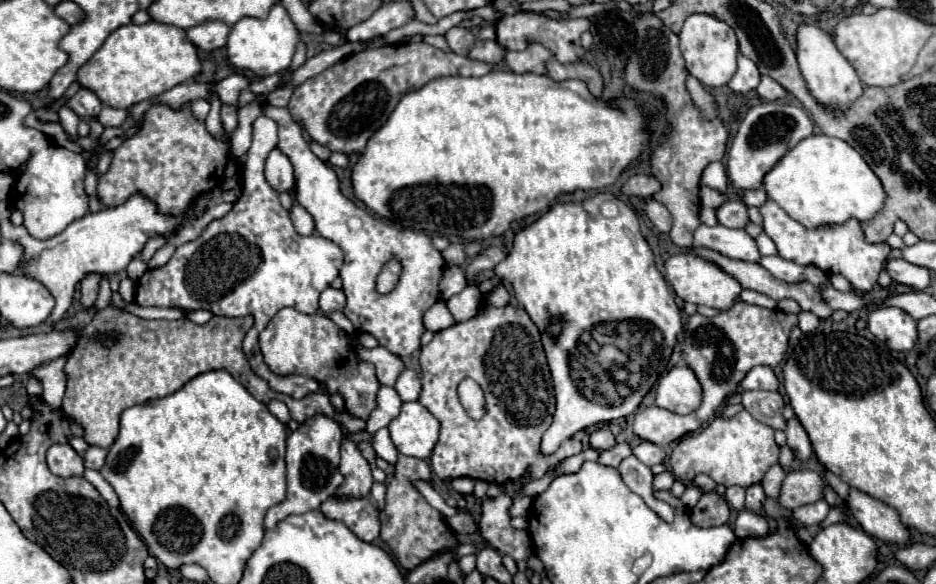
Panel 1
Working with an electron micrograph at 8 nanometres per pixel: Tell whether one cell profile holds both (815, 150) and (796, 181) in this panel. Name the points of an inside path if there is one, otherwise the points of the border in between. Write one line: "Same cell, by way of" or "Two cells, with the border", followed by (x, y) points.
Same cell, by way of (803, 155)

